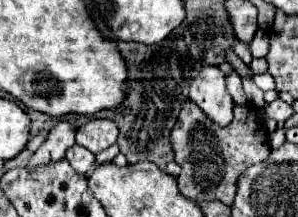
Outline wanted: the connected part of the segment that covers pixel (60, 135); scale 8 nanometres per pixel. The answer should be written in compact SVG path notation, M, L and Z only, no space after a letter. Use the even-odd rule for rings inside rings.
M58 120L54 128L48 132L46 142L34 152L34 156L28 162L28 168L36 168L42 164L48 164L50 160L62 160L66 148L74 146L74 126L68 120Z

